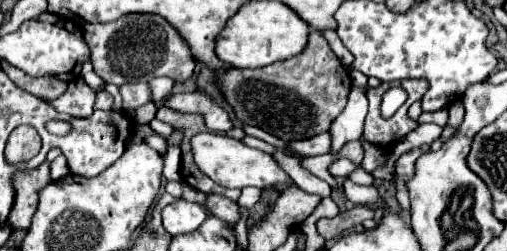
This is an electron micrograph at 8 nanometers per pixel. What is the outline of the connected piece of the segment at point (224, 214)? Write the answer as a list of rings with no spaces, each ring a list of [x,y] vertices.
[[[209,195],[207,197],[207,207],[213,211],[215,217],[219,217],[221,221],[225,221],[231,229],[235,229],[237,221],[241,219],[241,213],[239,213],[239,205],[229,201],[227,197],[223,195]]]

